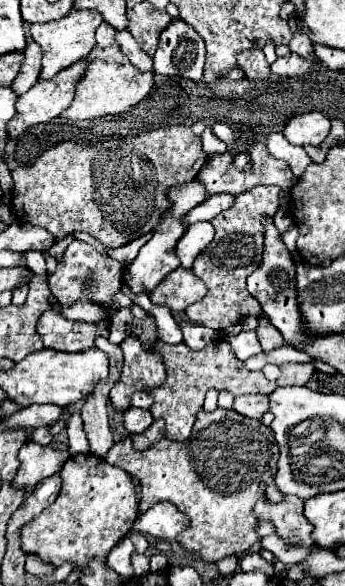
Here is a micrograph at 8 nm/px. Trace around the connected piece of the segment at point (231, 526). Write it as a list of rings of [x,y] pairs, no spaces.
[[[221,407],[215,411],[201,409],[193,433],[185,443],[162,438],[149,449],[137,451],[127,437],[115,443],[105,455],[107,463],[139,479],[139,515],[153,503],[169,501],[189,517],[189,527],[177,535],[177,543],[205,563],[215,563],[229,555],[241,557],[259,541],[255,533],[257,517],[253,515],[255,501],[261,495],[267,495],[271,503],[283,499],[283,493],[275,485],[277,459],[277,441],[267,425]]]

